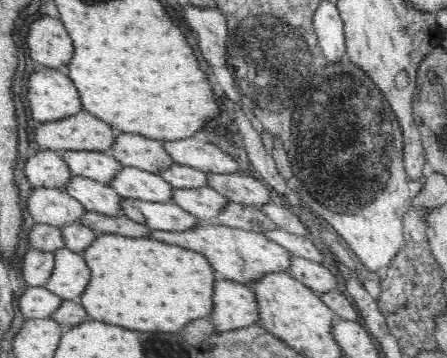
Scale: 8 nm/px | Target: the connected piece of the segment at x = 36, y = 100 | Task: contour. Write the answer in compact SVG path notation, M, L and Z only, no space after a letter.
M36 66L29 77L27 99L31 105L31 117L39 123L63 121L66 117L83 110L79 92L65 71Z

